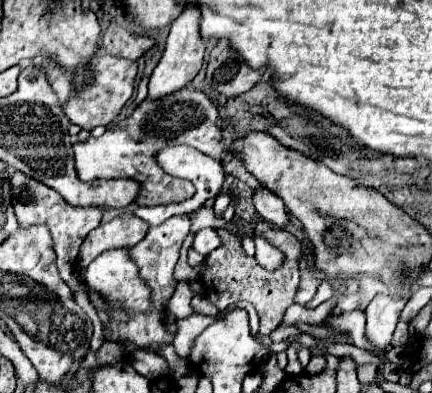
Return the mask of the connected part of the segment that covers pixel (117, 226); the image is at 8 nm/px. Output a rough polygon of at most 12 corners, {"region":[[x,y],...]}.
{"region":[[131,213],[85,237],[79,265],[105,249],[137,245],[149,225]]}

